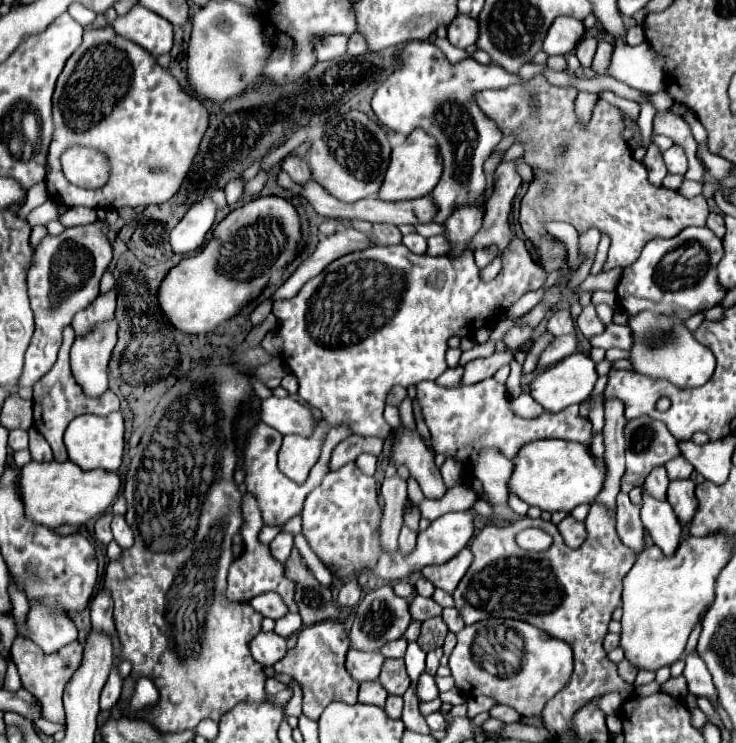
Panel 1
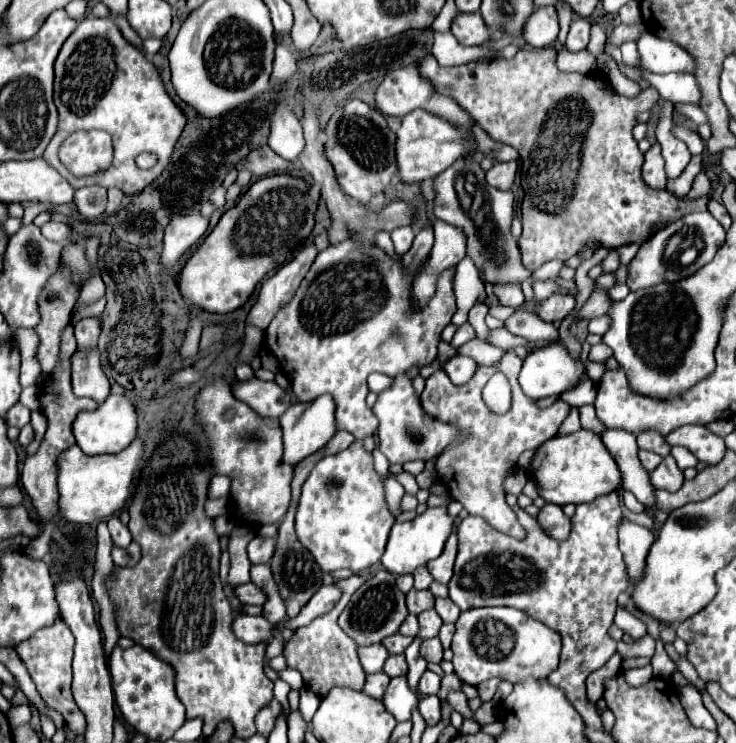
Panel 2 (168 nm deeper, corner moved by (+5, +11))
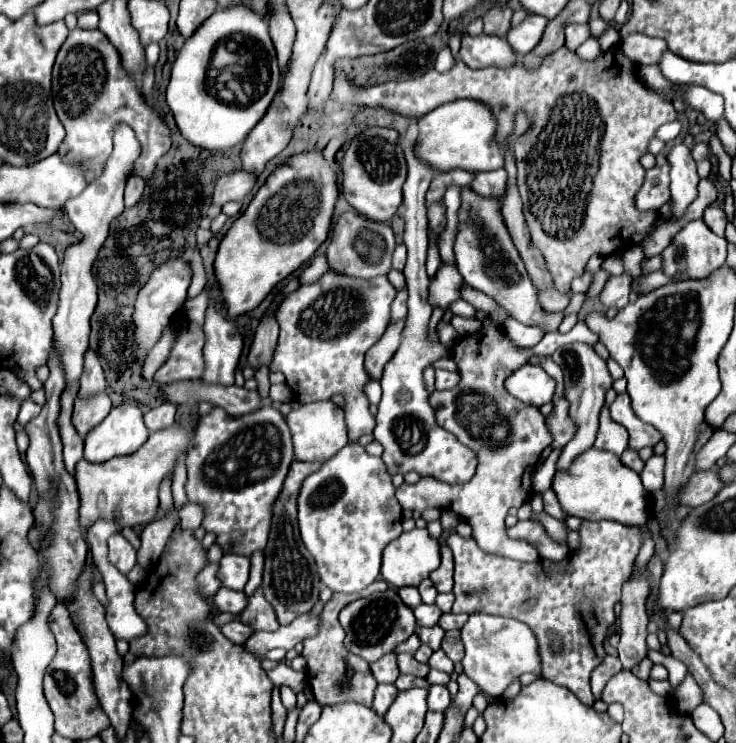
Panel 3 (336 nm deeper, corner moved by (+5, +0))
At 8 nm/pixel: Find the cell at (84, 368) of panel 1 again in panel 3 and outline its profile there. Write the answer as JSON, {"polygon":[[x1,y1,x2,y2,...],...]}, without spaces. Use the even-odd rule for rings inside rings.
{"polygon":[[104,391,92,395,90,399,82,399,78,395,74,401,74,415,72,415,72,423,78,435,84,437,92,427,96,427,110,413,110,409,112,405]]}

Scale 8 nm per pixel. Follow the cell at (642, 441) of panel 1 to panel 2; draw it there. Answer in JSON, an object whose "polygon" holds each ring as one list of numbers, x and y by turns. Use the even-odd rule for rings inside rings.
{"polygon":[[642,432,638,436,638,448,644,448,644,450,650,450,650,452,656,452,660,456,668,456,670,454,670,446,666,444,664,436,660,432]]}

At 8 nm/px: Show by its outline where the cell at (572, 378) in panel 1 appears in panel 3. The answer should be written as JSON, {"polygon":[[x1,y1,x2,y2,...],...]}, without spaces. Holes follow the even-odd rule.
{"polygon":[[526,363,506,379,506,389,522,403,542,407,544,403,552,401,556,393,556,381,540,365]]}

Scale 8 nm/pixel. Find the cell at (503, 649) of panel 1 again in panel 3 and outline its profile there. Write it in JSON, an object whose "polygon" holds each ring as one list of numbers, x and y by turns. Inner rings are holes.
{"polygon":[[474,613,464,623,460,633,464,643,464,659,462,659,464,673,488,695,500,697,504,689,522,673,540,675,538,639,528,625,510,617]]}

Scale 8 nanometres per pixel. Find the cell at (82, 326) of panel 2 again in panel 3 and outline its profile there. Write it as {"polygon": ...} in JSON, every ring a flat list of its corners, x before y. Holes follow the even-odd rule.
{"polygon":[[88,349,84,353,84,371,80,377,80,395,82,397,90,397,98,391,104,391,106,387,106,379,104,379,104,371,102,365,98,361,98,355,94,353,94,349]]}

